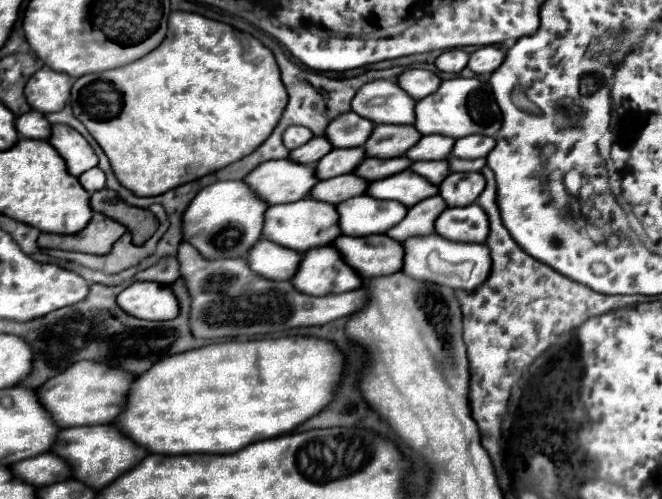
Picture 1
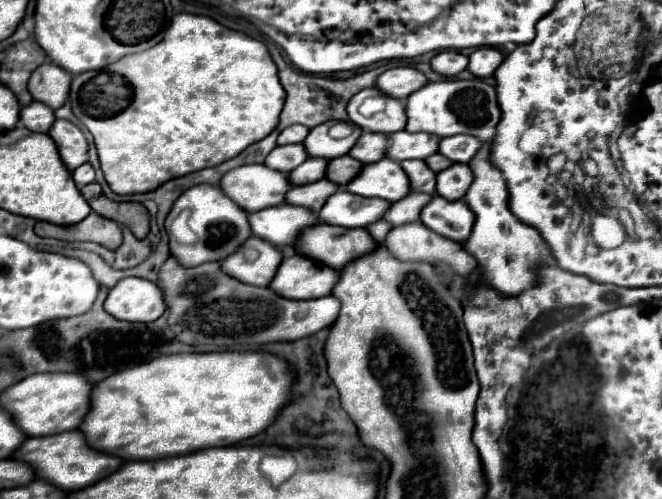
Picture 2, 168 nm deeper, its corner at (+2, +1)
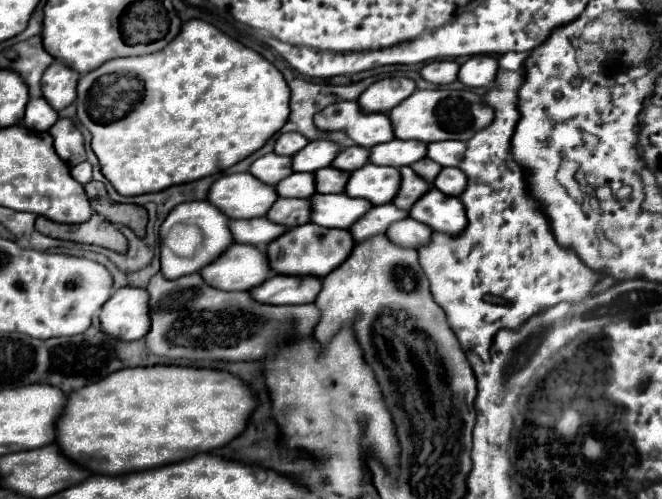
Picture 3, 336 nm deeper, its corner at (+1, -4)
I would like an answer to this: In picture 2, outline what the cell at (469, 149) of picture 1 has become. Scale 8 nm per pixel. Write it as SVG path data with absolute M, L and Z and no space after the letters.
M458 135L458 137L444 137L444 139L440 139L438 153L442 153L444 157L448 157L454 163L458 159L460 159L460 163L468 163L480 147L482 147L480 139Z

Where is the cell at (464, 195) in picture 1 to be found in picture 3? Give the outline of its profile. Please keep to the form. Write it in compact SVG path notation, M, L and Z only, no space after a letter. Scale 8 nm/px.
M443 168L435 178L435 188L447 196L461 196L467 188L467 176L459 168Z

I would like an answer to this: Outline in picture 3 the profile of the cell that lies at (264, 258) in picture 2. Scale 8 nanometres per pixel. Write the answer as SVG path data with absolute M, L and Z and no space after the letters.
M233 244L231 250L227 250L215 262L205 266L201 270L201 274L209 286L217 286L219 290L251 290L255 286L261 286L269 278L271 266L267 262L267 254L261 248L245 246L245 244Z

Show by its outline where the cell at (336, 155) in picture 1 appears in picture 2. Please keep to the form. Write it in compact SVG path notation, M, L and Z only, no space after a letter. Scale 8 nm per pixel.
M306 159L302 165L298 165L294 171L288 173L292 185L306 185L314 183L324 177L326 173L326 159Z

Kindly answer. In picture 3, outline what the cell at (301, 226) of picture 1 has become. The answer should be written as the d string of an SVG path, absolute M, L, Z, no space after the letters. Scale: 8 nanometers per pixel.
M251 218L251 220L231 220L231 232L235 242L251 246L267 246L275 238L287 232L287 226L271 222L269 218Z

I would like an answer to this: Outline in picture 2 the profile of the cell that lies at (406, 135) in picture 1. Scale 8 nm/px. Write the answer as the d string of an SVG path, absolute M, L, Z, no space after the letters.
M362 133L356 145L350 149L350 157L356 161L366 163L376 163L384 157L388 147L388 135L384 133Z

